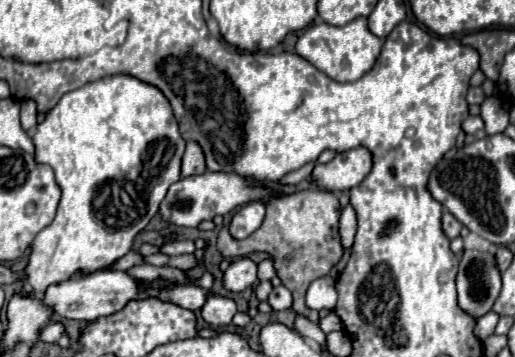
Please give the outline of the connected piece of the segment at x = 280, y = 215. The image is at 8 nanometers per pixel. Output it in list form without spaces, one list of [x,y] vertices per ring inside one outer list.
[[[304,190],[304,192],[294,192],[294,194],[284,194],[284,196],[272,196],[268,202],[268,220],[270,228],[276,234],[278,242],[284,242],[288,250],[286,254],[280,256],[286,262],[276,262],[278,268],[278,278],[282,284],[294,294],[294,312],[298,316],[306,316],[314,324],[318,324],[320,316],[316,310],[306,308],[304,296],[308,286],[316,280],[326,276],[342,258],[344,246],[340,242],[340,232],[338,232],[338,218],[340,218],[340,202],[334,192],[324,192],[324,190]]]

